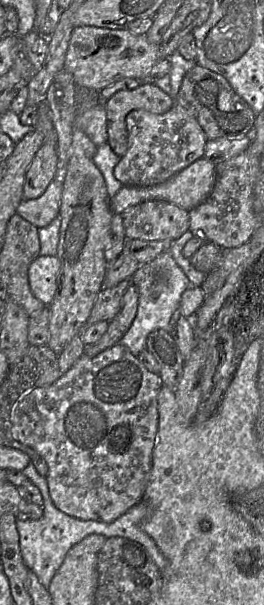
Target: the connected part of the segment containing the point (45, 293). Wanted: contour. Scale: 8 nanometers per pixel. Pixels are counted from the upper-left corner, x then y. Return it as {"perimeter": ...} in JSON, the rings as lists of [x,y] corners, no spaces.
{"perimeter":[[[39,255],[29,266],[28,279],[32,293],[49,306],[57,291],[61,262],[57,256]]]}

